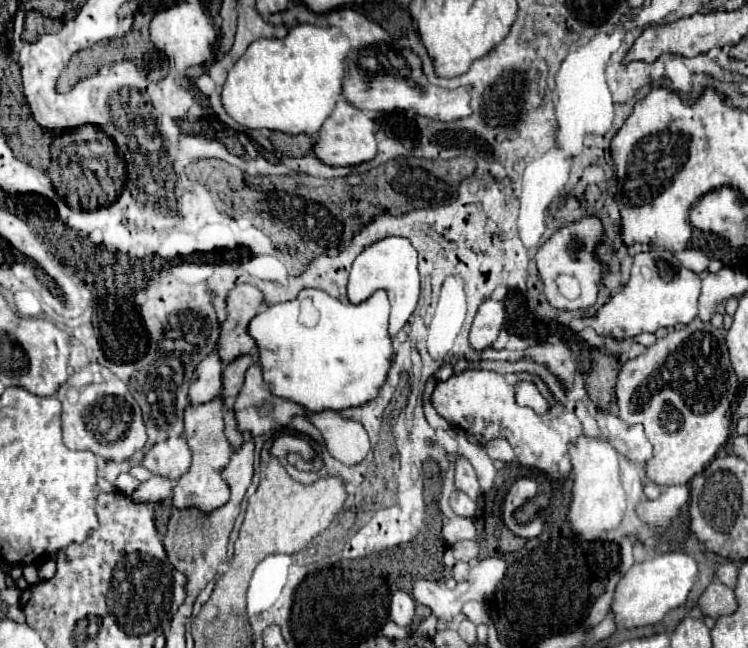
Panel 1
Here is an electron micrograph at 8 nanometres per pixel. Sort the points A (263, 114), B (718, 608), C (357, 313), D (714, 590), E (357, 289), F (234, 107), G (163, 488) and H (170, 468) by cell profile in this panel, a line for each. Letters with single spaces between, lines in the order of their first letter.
A F
B D
C
E
G
H

